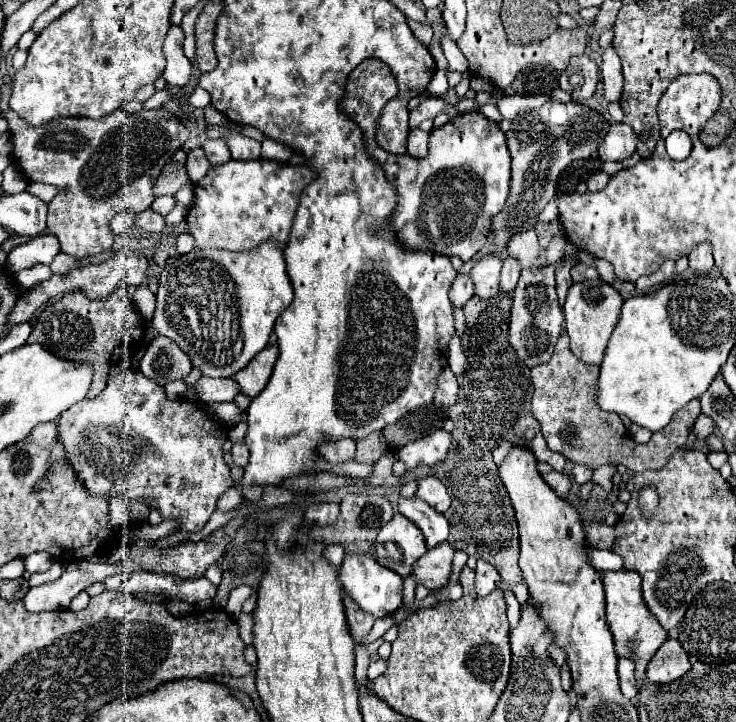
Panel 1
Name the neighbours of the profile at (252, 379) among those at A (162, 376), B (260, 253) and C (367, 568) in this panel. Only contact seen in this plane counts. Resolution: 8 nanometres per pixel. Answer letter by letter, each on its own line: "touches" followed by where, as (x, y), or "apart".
A: apart
B: touches (249, 360)
C: apart

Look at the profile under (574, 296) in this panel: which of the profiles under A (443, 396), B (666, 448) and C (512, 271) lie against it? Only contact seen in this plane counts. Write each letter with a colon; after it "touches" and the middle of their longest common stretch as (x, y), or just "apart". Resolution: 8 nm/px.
A: apart
B: touches (575, 354)
C: apart

